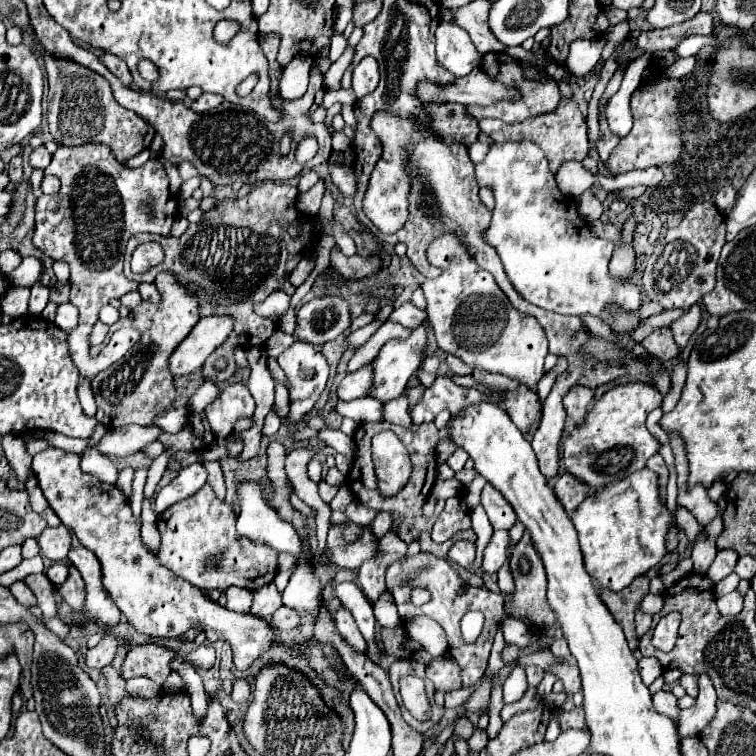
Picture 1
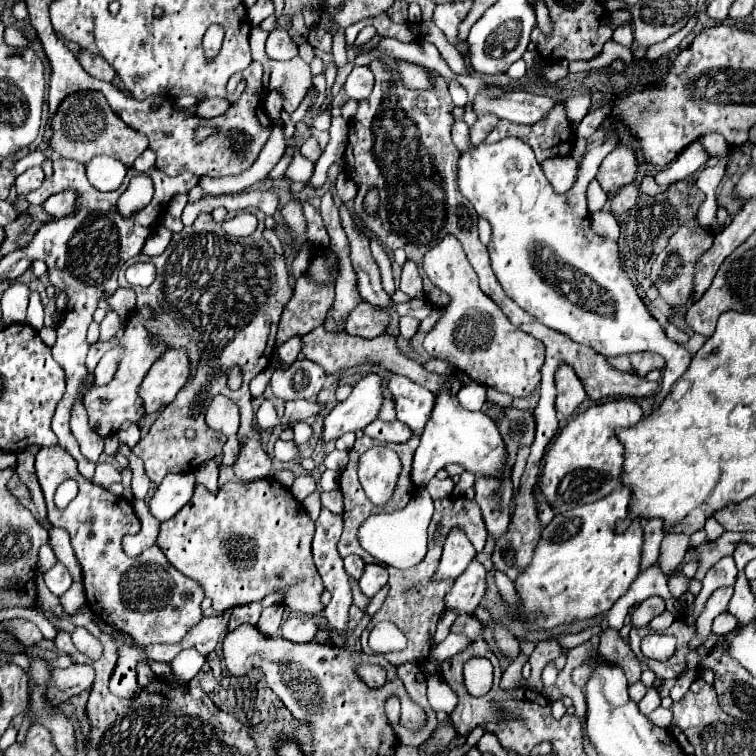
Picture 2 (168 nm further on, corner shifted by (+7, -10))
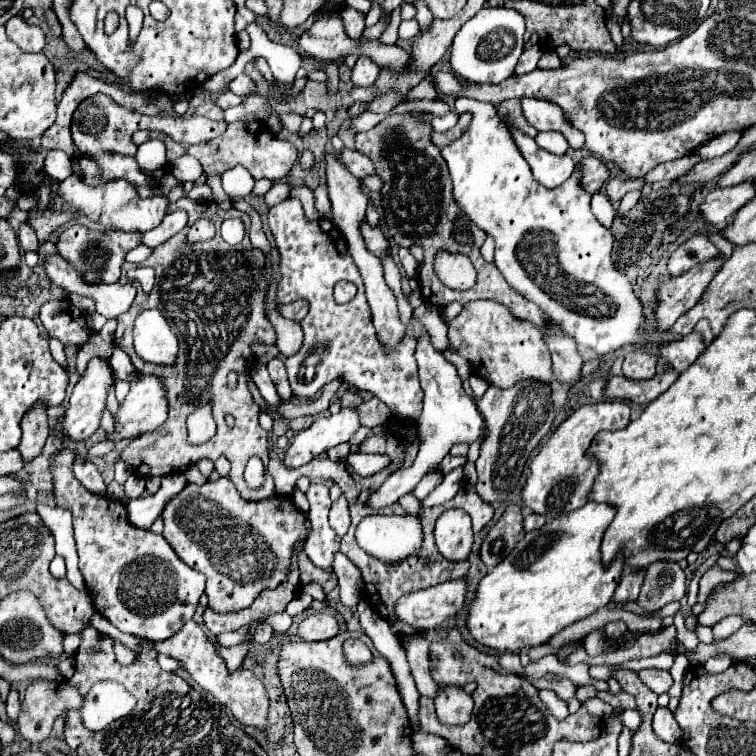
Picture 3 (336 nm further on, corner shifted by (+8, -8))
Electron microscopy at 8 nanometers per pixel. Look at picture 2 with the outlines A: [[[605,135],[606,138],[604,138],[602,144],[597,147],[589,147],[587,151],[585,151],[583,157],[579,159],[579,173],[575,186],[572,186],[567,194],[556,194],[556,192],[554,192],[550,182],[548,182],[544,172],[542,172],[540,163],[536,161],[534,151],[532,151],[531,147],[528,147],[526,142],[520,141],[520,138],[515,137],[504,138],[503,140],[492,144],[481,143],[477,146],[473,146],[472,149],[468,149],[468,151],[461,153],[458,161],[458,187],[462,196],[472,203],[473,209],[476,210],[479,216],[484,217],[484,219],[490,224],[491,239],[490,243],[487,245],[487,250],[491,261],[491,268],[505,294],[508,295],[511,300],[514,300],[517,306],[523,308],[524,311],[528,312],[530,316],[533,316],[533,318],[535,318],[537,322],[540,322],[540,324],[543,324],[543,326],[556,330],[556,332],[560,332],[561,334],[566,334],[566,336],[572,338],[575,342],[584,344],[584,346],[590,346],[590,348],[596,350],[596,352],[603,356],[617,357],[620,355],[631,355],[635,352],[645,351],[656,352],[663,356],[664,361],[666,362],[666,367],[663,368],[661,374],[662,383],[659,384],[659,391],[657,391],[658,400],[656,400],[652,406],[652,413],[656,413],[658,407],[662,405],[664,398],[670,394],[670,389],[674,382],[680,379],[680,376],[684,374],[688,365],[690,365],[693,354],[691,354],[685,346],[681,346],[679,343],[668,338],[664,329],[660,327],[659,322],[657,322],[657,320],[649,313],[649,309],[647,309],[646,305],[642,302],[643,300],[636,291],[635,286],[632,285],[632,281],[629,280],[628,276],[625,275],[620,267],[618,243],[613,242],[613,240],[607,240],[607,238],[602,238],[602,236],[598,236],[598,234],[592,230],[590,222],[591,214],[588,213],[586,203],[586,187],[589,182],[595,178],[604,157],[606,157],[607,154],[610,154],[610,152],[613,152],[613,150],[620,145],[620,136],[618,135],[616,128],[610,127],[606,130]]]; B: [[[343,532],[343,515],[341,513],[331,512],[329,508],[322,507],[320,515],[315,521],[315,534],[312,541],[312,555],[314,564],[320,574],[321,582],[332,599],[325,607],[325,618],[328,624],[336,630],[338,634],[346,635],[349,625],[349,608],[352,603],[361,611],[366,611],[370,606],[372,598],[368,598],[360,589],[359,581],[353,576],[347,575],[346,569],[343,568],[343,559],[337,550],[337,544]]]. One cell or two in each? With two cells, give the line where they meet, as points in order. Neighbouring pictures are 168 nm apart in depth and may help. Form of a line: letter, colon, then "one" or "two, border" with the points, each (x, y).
A: one
B: two, border (348, 575), (348, 585), (353, 602)

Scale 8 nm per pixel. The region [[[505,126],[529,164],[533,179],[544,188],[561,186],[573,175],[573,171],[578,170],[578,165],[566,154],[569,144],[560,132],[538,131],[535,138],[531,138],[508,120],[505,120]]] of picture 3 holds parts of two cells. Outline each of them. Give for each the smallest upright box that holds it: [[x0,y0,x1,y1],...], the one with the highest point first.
[[505,120,578,189],[535,131,569,155]]

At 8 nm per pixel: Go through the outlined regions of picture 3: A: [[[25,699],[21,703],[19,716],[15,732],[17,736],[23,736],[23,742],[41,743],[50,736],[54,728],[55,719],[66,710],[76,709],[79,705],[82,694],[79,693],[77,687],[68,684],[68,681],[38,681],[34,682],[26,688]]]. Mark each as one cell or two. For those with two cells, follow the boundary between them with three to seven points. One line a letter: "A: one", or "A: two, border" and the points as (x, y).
A: one

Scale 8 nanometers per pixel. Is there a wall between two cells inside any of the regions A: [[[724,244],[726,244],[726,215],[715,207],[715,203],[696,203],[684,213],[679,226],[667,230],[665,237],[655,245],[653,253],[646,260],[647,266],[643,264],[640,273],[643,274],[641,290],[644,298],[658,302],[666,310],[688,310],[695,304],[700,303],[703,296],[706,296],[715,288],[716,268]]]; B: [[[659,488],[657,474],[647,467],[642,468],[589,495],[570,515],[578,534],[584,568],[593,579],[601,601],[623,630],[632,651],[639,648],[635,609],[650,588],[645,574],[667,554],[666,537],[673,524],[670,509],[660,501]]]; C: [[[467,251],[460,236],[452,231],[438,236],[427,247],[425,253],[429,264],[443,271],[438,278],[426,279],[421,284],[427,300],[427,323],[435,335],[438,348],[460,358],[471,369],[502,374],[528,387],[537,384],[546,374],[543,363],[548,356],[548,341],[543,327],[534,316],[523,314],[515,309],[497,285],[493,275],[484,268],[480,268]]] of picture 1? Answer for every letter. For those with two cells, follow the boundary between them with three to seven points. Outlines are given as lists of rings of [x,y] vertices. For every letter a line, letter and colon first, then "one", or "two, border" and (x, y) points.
A: one
B: two, border (644, 575), (639, 575), (629, 585), (618, 591), (607, 588), (598, 591)
C: one

